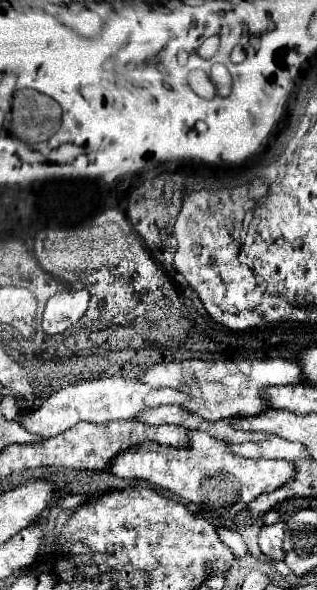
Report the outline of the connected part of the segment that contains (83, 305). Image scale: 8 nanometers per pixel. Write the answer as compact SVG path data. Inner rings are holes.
M67 290L51 296L43 312L43 332L59 334L79 322L89 304L89 290Z

